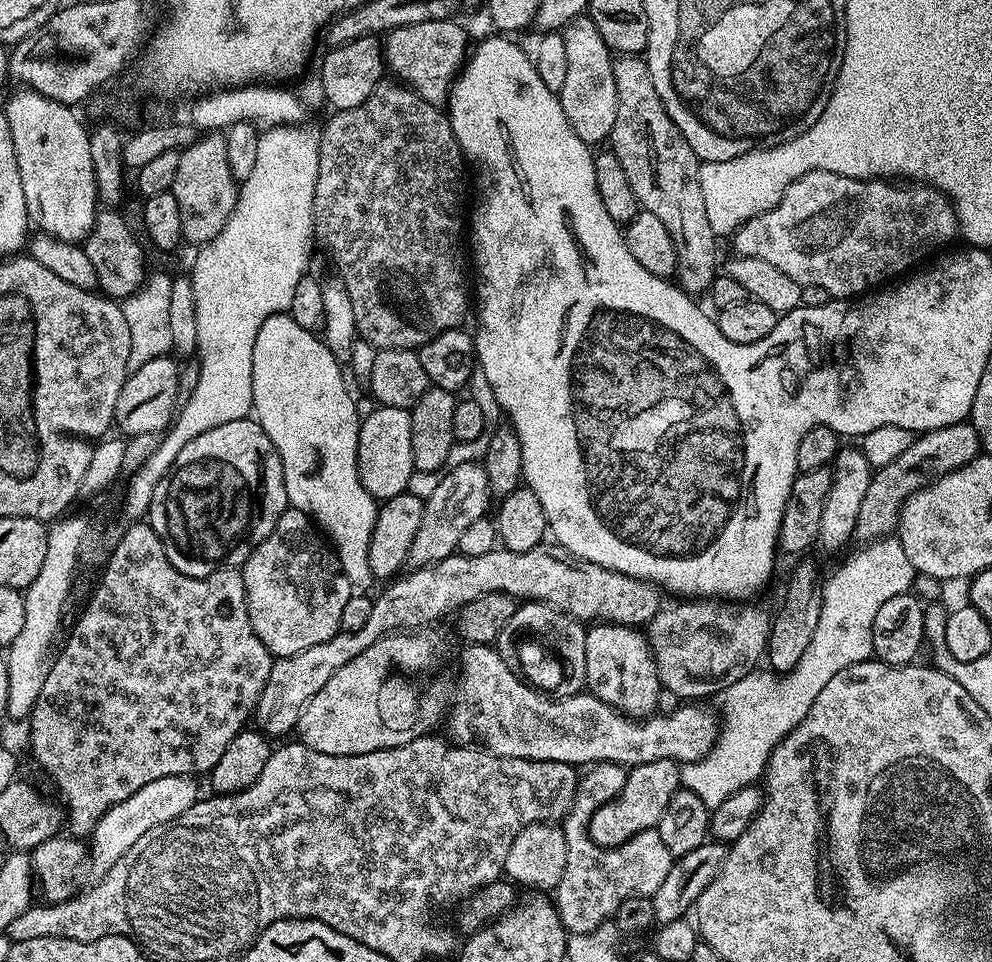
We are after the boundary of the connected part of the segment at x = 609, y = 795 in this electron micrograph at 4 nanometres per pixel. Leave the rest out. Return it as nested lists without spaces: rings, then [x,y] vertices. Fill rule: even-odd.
[[[606,761],[583,765],[580,772],[574,802],[562,821],[566,838],[566,867],[556,888],[572,888],[572,880],[576,880],[576,888],[584,888],[584,892],[588,892],[588,884],[592,884],[592,880],[588,880],[588,864],[596,860],[596,876],[600,876],[600,880],[596,880],[596,892],[600,892],[600,884],[604,884],[604,876],[608,876],[608,872],[604,872],[604,856],[608,854],[607,848],[600,847],[589,836],[590,818],[594,810],[612,801],[621,792],[625,786],[627,769],[621,764]]]

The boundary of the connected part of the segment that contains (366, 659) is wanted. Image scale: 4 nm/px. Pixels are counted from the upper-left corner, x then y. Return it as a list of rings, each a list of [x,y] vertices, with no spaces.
[[[397,630],[388,633],[387,636],[378,638],[378,642],[374,642],[374,646],[366,646],[366,650],[362,650],[362,654],[358,654],[358,658],[354,658],[354,662],[346,662],[346,666],[342,666],[342,670],[338,670],[334,674],[334,678],[330,678],[330,682],[326,682],[326,686],[322,686],[322,690],[318,690],[318,694],[314,694],[314,698],[310,698],[310,702],[302,710],[300,720],[294,729],[299,743],[305,744],[310,750],[318,750],[322,754],[334,754],[335,756],[357,756],[358,754],[370,754],[374,750],[382,750],[383,748],[397,748],[398,746],[406,746],[410,742],[420,740],[422,737],[435,733],[436,727],[440,724],[440,719],[444,716],[444,711],[449,711],[448,699],[454,696],[454,664],[448,661],[448,656],[444,652],[440,652],[440,640],[436,636],[420,636],[424,634],[413,634],[408,630]]]

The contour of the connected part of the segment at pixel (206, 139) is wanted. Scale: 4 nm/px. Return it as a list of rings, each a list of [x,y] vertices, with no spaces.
[[[219,131],[197,135],[192,145],[180,152],[172,193],[178,201],[182,234],[187,243],[203,246],[218,238],[222,226],[226,226],[234,210],[238,195],[238,182],[230,170],[230,158],[226,158],[226,142]]]

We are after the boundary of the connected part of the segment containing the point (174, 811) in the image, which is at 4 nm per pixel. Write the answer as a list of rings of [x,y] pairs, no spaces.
[[[191,776],[158,778],[158,782],[142,786],[142,790],[130,794],[130,798],[106,810],[90,837],[90,868],[96,871],[95,875],[106,875],[114,866],[114,862],[118,862],[118,858],[122,858],[122,854],[126,854],[126,850],[130,850],[130,846],[134,846],[134,842],[138,842],[142,834],[146,834],[146,830],[186,814],[186,810],[190,810],[190,806],[194,806],[198,799],[196,783]]]

